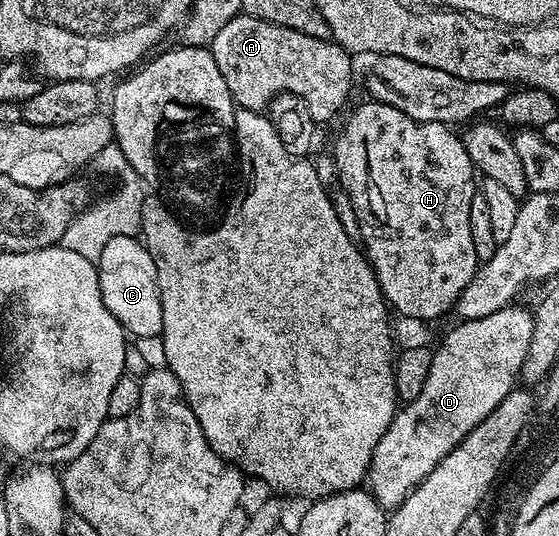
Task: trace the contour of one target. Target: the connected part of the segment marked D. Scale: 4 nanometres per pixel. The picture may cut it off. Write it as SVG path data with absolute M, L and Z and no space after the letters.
M508 306L485 318L465 320L456 323L456 328L447 332L447 337L434 349L431 357L429 378L425 378L425 387L415 400L408 400L396 411L393 422L381 432L381 442L373 450L371 465L367 471L366 483L379 507L394 510L415 489L424 478L469 434L477 427L516 387L515 379L520 379L525 354L529 348L529 338L533 336L534 315L523 308Z

